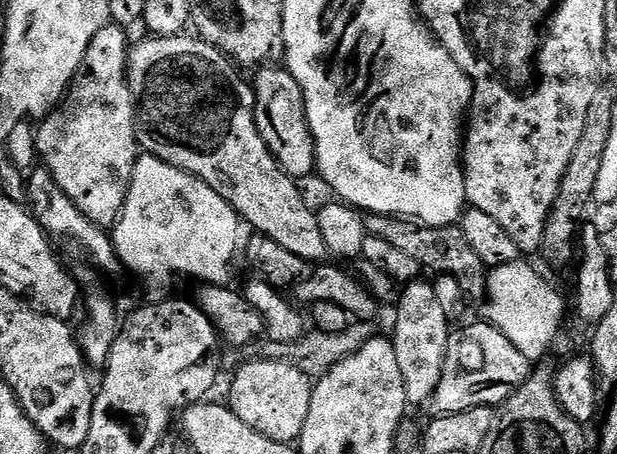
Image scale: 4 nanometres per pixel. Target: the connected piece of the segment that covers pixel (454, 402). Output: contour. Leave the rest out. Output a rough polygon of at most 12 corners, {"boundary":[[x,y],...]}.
{"boundary":[[488,321],[450,336],[435,416],[497,408],[531,360]]}

